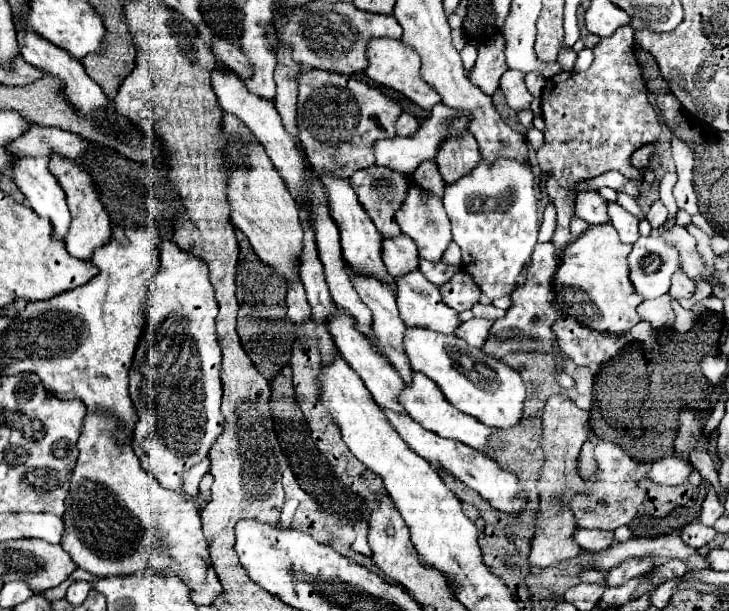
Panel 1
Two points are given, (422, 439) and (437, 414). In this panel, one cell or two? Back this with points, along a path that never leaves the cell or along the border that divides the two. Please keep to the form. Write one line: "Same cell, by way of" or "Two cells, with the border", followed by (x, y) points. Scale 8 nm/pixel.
Two cells, with the border (405, 413), (409, 414), (413, 420), (419, 422), (423, 428), (436, 432), (443, 438), (459, 440), (459, 442), (463, 442), (463, 444), (479, 451)

